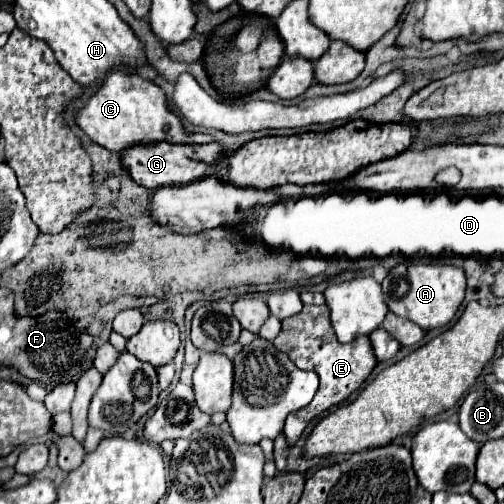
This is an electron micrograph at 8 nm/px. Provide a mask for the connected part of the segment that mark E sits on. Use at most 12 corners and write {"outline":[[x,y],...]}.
{"outline":[[328,305],[282,321],[274,347],[314,371],[312,403],[286,419],[294,447],[316,415],[346,401],[376,367],[368,335],[338,343]]}

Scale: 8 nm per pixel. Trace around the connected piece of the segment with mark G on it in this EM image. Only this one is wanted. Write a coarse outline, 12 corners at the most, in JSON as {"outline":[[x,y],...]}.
{"outline":[[144,143],[120,163],[146,187],[202,179],[218,143]]}

